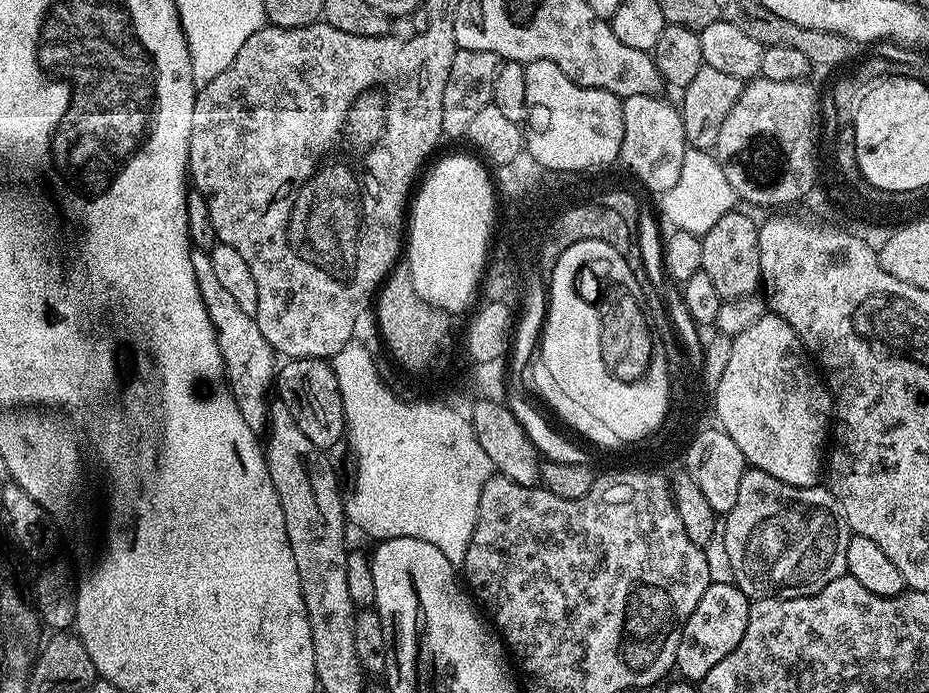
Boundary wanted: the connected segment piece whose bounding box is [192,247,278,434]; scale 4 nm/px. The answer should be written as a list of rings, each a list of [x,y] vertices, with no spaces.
[[[193,247],[192,261],[195,280],[202,290],[202,300],[206,302],[224,359],[224,379],[228,381],[232,397],[238,402],[238,410],[242,410],[242,418],[246,418],[246,426],[250,426],[250,430],[258,434],[263,433],[270,411],[268,391],[273,391],[278,371],[277,353],[273,352],[270,342],[262,338],[262,330],[258,328],[256,317],[246,314],[233,295],[222,286],[221,280],[214,275],[211,255],[205,249]]]

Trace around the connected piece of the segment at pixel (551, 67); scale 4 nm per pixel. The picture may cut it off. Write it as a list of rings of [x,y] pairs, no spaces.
[[[535,60],[524,65],[526,74],[526,152],[552,172],[592,172],[607,164],[617,163],[622,150],[622,100],[606,90],[587,88],[574,82],[557,64],[549,60]]]

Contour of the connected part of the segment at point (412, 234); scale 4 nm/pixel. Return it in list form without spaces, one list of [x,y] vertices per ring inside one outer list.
[[[475,155],[472,156],[444,156],[436,165],[433,163],[427,169],[428,177],[426,172],[415,189],[410,204],[410,219],[406,224],[406,242],[412,246],[414,283],[422,286],[428,300],[436,300],[437,305],[443,308],[464,306],[470,295],[470,285],[477,284],[478,261],[490,256],[488,246],[494,233],[498,197],[494,191],[493,177],[488,177],[487,170],[483,168],[485,165]]]

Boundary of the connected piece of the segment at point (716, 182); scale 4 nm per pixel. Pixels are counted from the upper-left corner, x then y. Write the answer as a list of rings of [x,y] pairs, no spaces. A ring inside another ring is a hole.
[[[689,150],[684,154],[682,174],[678,174],[678,182],[670,186],[665,192],[659,193],[658,212],[673,225],[677,232],[689,232],[703,238],[712,226],[727,212],[737,207],[738,197],[726,182],[726,174],[722,174],[722,166],[716,161],[715,155],[704,153],[704,150]]]

